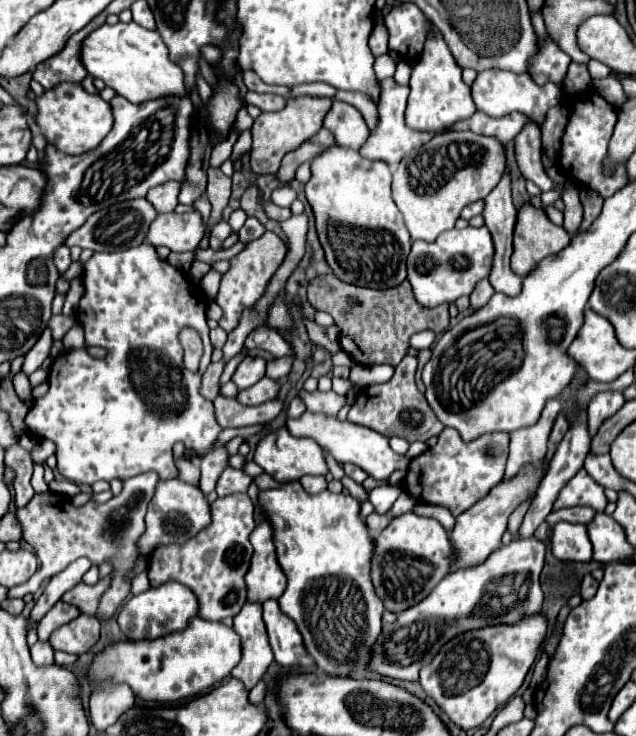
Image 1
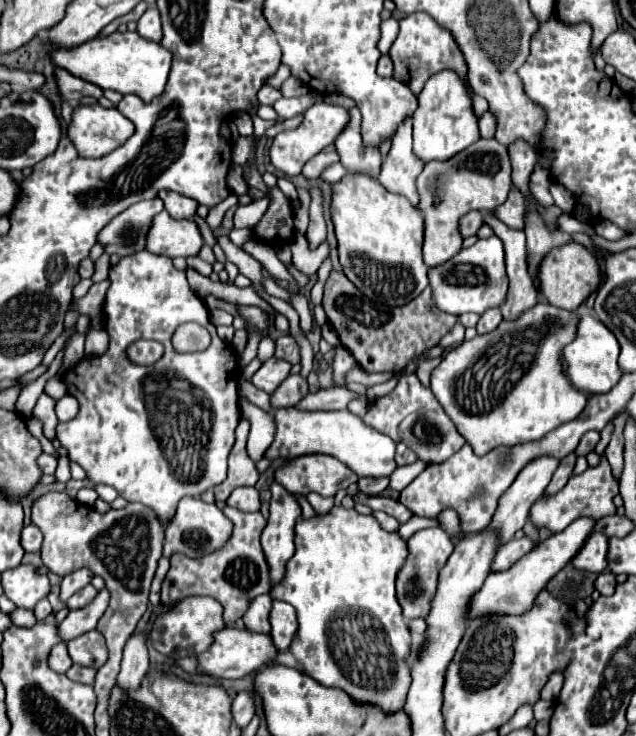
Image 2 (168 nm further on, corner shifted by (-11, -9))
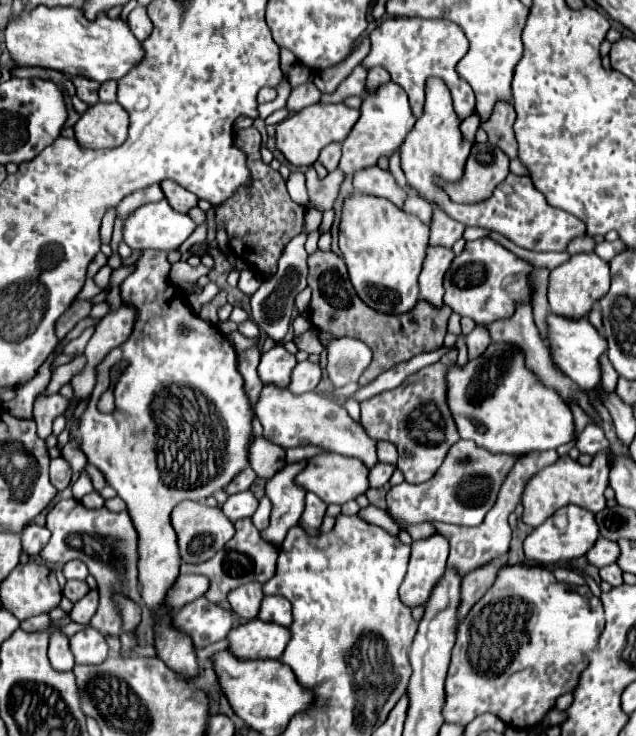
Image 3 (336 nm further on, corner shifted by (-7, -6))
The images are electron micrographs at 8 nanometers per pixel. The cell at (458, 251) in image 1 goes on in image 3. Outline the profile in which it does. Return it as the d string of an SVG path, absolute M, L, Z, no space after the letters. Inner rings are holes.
M479 238L467 242L461 256L451 262L451 268L445 276L445 304L461 314L469 316L477 324L491 324L515 314L515 308L521 304L531 304L533 286L531 286L533 266L527 260L521 260L499 242L491 238Z

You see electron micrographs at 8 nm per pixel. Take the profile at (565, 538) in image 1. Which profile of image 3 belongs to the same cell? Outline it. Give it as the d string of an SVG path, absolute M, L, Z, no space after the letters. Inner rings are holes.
M599 536L595 546L587 552L587 560L597 568L613 564L617 562L617 558L619 558L619 546L613 540L603 540L603 536Z

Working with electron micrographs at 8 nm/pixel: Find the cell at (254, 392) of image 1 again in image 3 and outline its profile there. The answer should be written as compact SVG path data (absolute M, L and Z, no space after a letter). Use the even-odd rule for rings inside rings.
M305 360L293 368L289 390L293 394L305 394L305 392L315 390L319 382L321 382L321 366Z

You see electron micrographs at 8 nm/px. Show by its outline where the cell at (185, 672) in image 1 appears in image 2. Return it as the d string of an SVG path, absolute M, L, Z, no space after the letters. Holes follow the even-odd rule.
M225 627L213 635L211 647L197 657L197 663L199 663L197 671L209 677L217 677L217 679L241 679L253 673L255 669L259 669L261 665L273 661L275 657L277 657L277 649L273 647L273 641L269 635L253 633L247 629Z

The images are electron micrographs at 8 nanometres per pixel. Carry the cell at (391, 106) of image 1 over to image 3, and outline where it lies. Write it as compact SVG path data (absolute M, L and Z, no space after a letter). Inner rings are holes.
M409 196L407 202L405 202L405 208L403 208L407 214L413 214L415 218L423 220L423 224L431 224L431 206L429 202L421 200L419 196Z

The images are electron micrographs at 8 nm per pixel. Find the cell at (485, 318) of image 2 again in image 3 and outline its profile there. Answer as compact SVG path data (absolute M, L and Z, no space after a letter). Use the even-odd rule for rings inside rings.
M477 326L465 338L465 342L467 342L467 350L469 350L469 360L473 360L475 356L481 356L487 350L487 346L491 344L491 338L489 338L489 332L485 326Z

